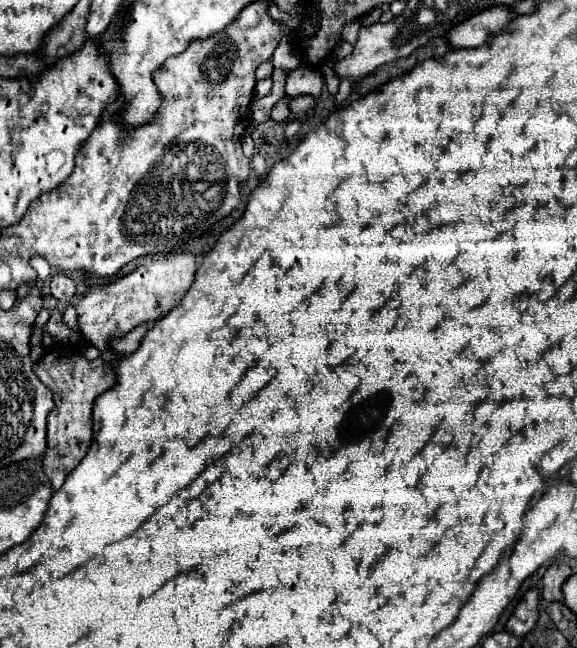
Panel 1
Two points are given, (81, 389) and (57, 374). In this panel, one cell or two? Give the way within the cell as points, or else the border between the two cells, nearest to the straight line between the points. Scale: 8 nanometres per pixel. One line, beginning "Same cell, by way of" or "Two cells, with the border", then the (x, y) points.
Same cell, by way of (67, 396)

